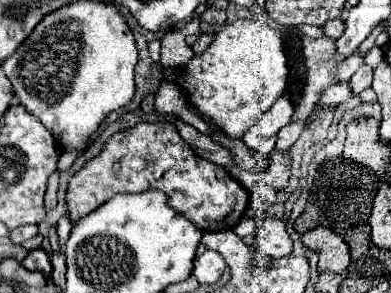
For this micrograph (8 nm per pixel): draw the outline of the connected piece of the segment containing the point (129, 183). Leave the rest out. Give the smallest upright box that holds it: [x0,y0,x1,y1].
[66,121,248,231]

